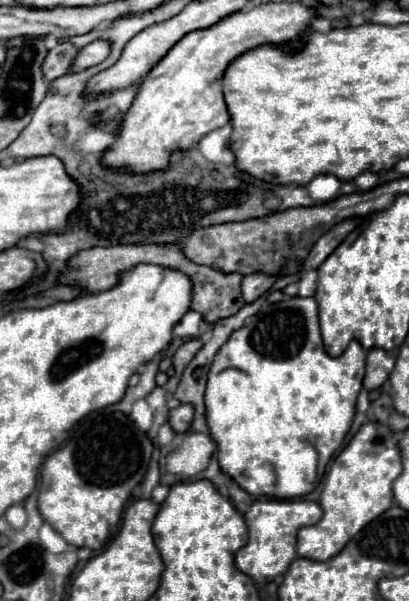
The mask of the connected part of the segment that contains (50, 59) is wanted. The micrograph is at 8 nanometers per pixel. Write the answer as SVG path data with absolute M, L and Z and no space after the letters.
M59 42L45 58L45 64L43 64L43 74L45 78L51 82L63 74L69 72L75 56L77 56L79 48L71 42Z

